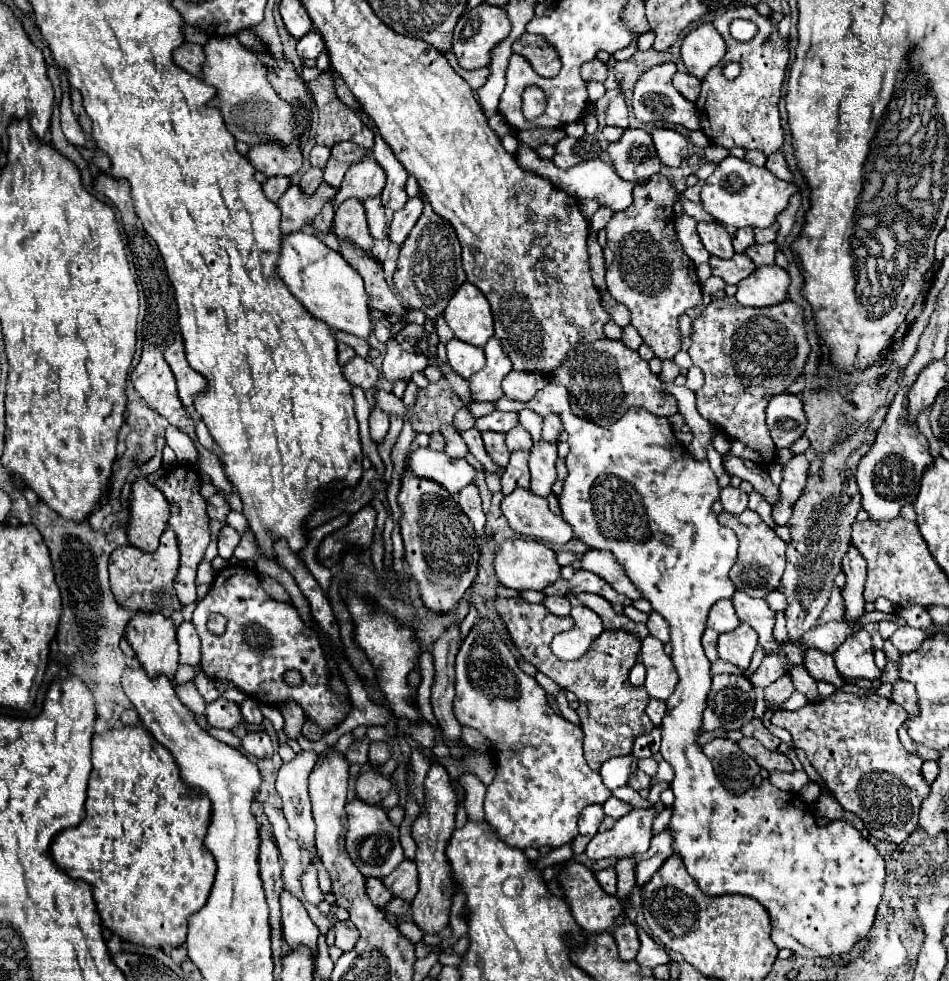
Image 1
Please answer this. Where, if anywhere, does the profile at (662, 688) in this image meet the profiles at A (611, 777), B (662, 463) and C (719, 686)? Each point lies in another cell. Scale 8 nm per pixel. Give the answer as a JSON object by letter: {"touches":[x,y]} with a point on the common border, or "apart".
{"A":"apart","B":{"touches":[678,676]},"C":"apart"}

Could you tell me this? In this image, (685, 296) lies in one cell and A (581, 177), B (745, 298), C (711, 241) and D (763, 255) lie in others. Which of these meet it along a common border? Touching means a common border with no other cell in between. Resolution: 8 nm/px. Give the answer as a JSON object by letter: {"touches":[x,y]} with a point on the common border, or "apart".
{"A":{"touches":[632,196]},"B":"apart","C":"apart","D":"apart"}

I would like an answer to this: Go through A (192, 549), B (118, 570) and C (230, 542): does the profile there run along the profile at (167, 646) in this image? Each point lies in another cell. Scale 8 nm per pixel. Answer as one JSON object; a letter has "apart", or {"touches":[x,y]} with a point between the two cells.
{"A":"apart","B":{"touches":[153,611]},"C":"apart"}

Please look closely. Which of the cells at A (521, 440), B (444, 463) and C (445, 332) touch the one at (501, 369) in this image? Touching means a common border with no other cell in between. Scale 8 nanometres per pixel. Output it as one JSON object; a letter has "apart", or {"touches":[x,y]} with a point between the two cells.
{"A":"apart","B":"apart","C":"apart"}

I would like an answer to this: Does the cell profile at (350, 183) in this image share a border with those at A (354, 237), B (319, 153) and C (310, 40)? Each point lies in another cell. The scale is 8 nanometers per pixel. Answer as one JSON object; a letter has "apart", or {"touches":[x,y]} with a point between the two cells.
{"A":{"touches":[347,199]},"B":"apart","C":"apart"}

